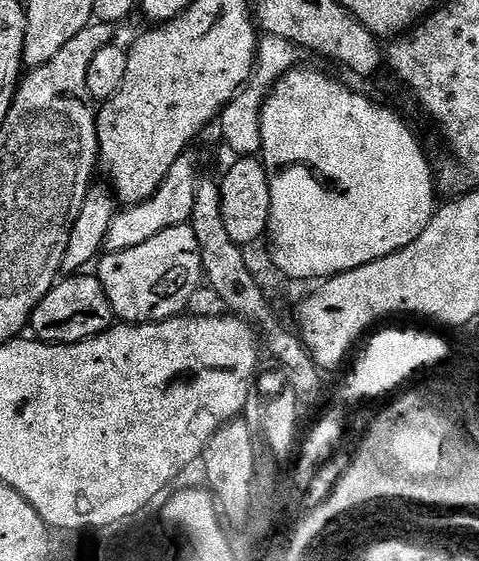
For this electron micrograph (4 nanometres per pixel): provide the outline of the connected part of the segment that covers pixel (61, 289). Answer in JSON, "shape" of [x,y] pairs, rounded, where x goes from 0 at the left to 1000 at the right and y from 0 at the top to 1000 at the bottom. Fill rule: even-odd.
{"shape":[[[154,487],[115,504],[84,535],[61,565],[58,583],[69,602],[84,611],[165,611],[171,604],[217,595],[240,576],[242,563],[225,537],[225,522],[217,522],[217,508],[209,508],[203,488]]]}

